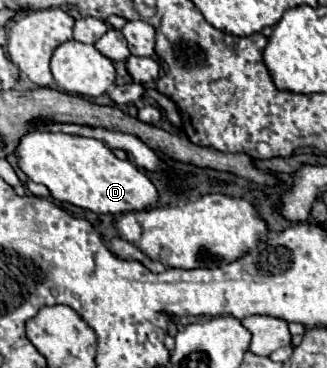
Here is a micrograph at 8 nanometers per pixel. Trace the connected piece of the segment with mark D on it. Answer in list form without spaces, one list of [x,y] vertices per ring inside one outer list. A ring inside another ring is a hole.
[[[32,131],[20,139],[16,147],[18,167],[34,183],[50,189],[56,201],[72,203],[94,213],[128,213],[142,211],[158,201],[158,191],[152,181],[130,161],[120,161],[102,141],[66,133]]]

